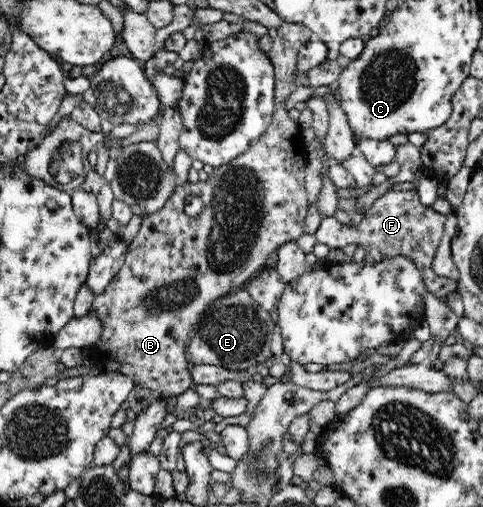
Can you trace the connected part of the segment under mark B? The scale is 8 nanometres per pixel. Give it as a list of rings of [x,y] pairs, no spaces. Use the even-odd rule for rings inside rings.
[[[277,107],[273,113],[271,126],[266,129],[266,132],[259,138],[253,141],[250,148],[240,154],[226,164],[215,167],[212,174],[208,174],[205,181],[191,182],[184,180],[179,182],[174,189],[171,197],[165,202],[165,205],[154,214],[149,214],[142,217],[140,228],[137,235],[132,239],[132,242],[127,246],[127,252],[124,254],[124,264],[118,271],[118,274],[113,278],[113,281],[100,293],[95,296],[91,308],[97,310],[97,315],[101,320],[103,329],[99,341],[95,346],[86,347],[89,349],[91,358],[95,361],[95,366],[100,366],[104,371],[116,371],[132,378],[135,384],[146,386],[150,390],[163,394],[163,396],[177,396],[182,394],[193,386],[192,375],[190,368],[192,363],[188,360],[186,348],[188,346],[188,333],[193,331],[193,327],[200,323],[202,315],[207,306],[217,298],[223,297],[233,290],[243,288],[247,282],[256,276],[265,267],[266,260],[272,252],[276,252],[280,246],[290,241],[295,241],[304,234],[304,218],[308,212],[308,197],[304,184],[304,169],[306,168],[306,146],[301,133],[302,128],[299,122],[293,120],[289,116],[288,110]],[[188,195],[196,195],[202,199],[204,210],[202,214],[195,217],[190,217],[184,213],[184,198]]]

